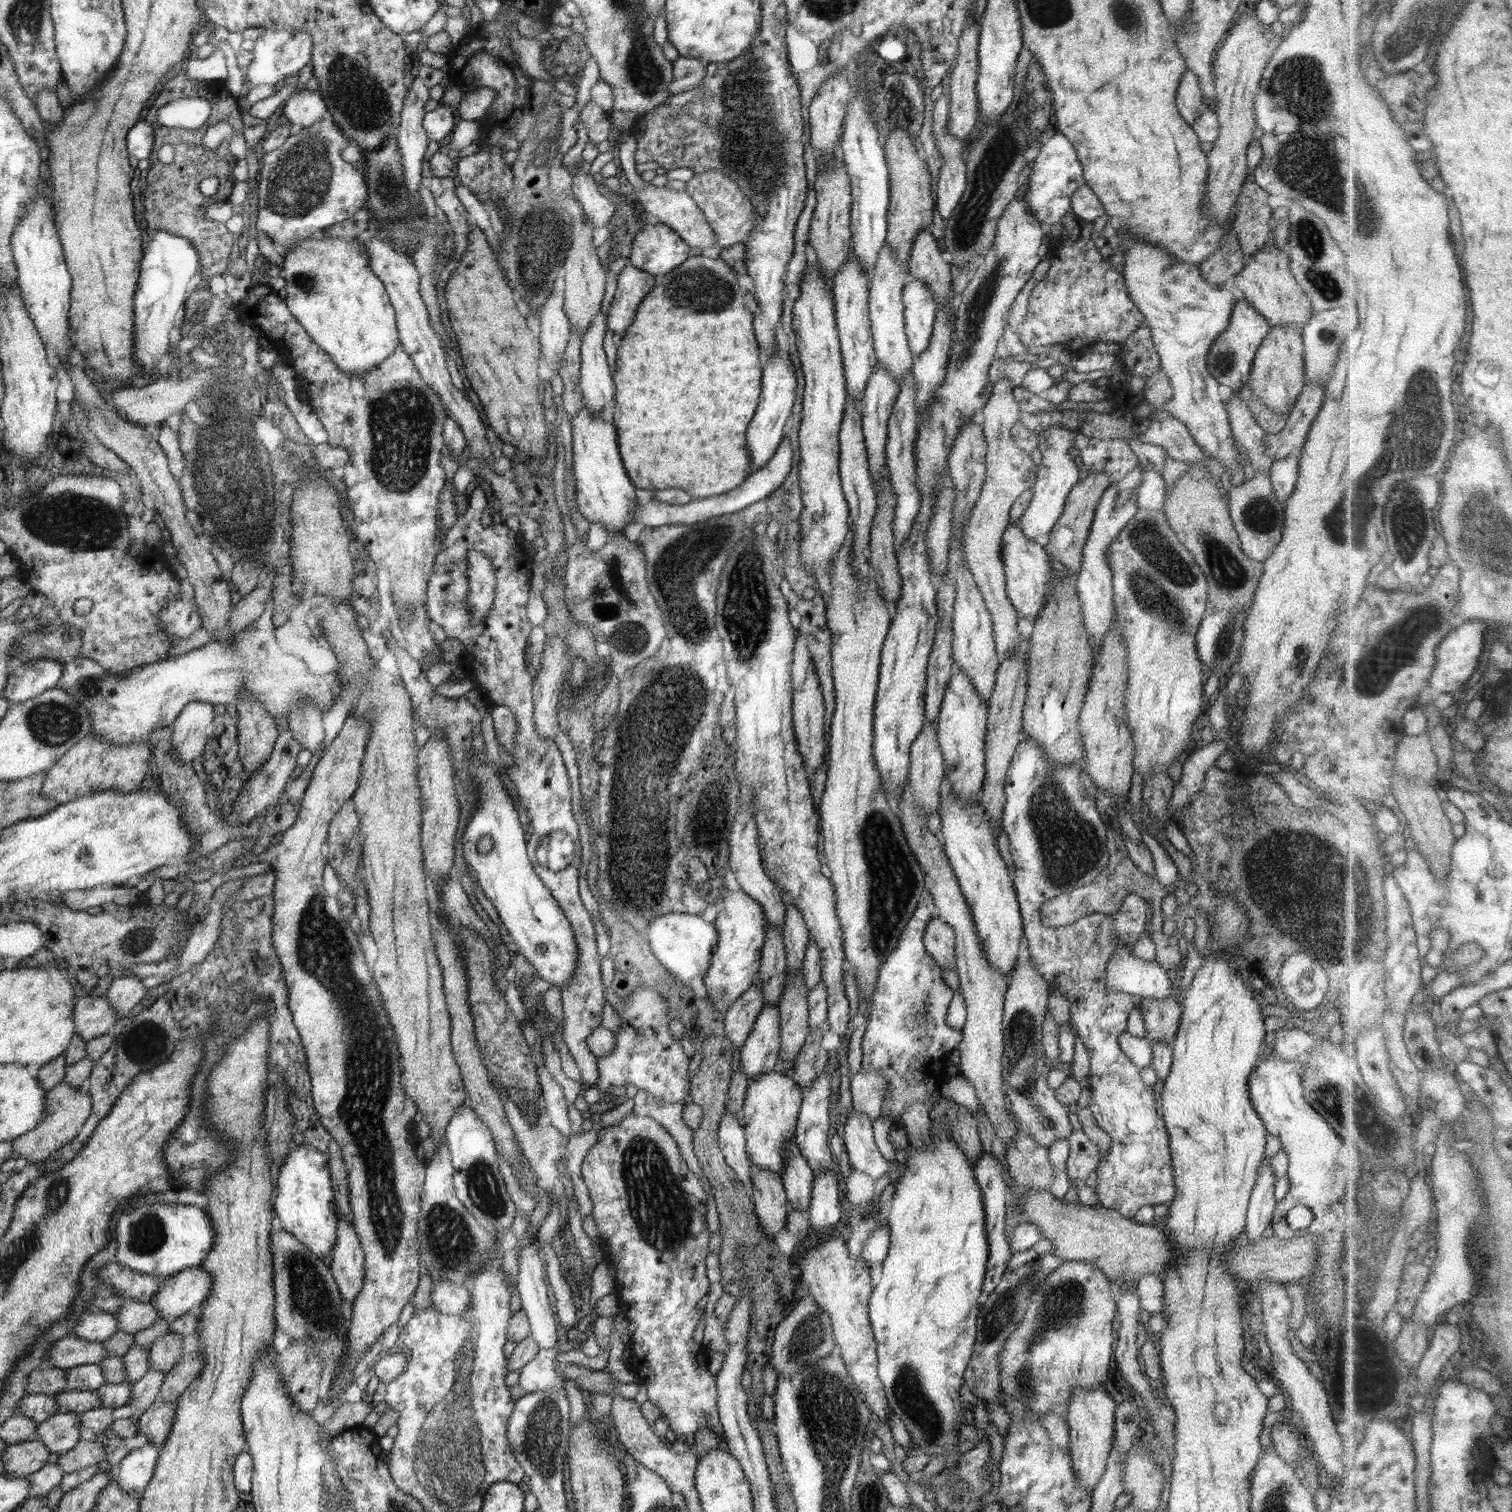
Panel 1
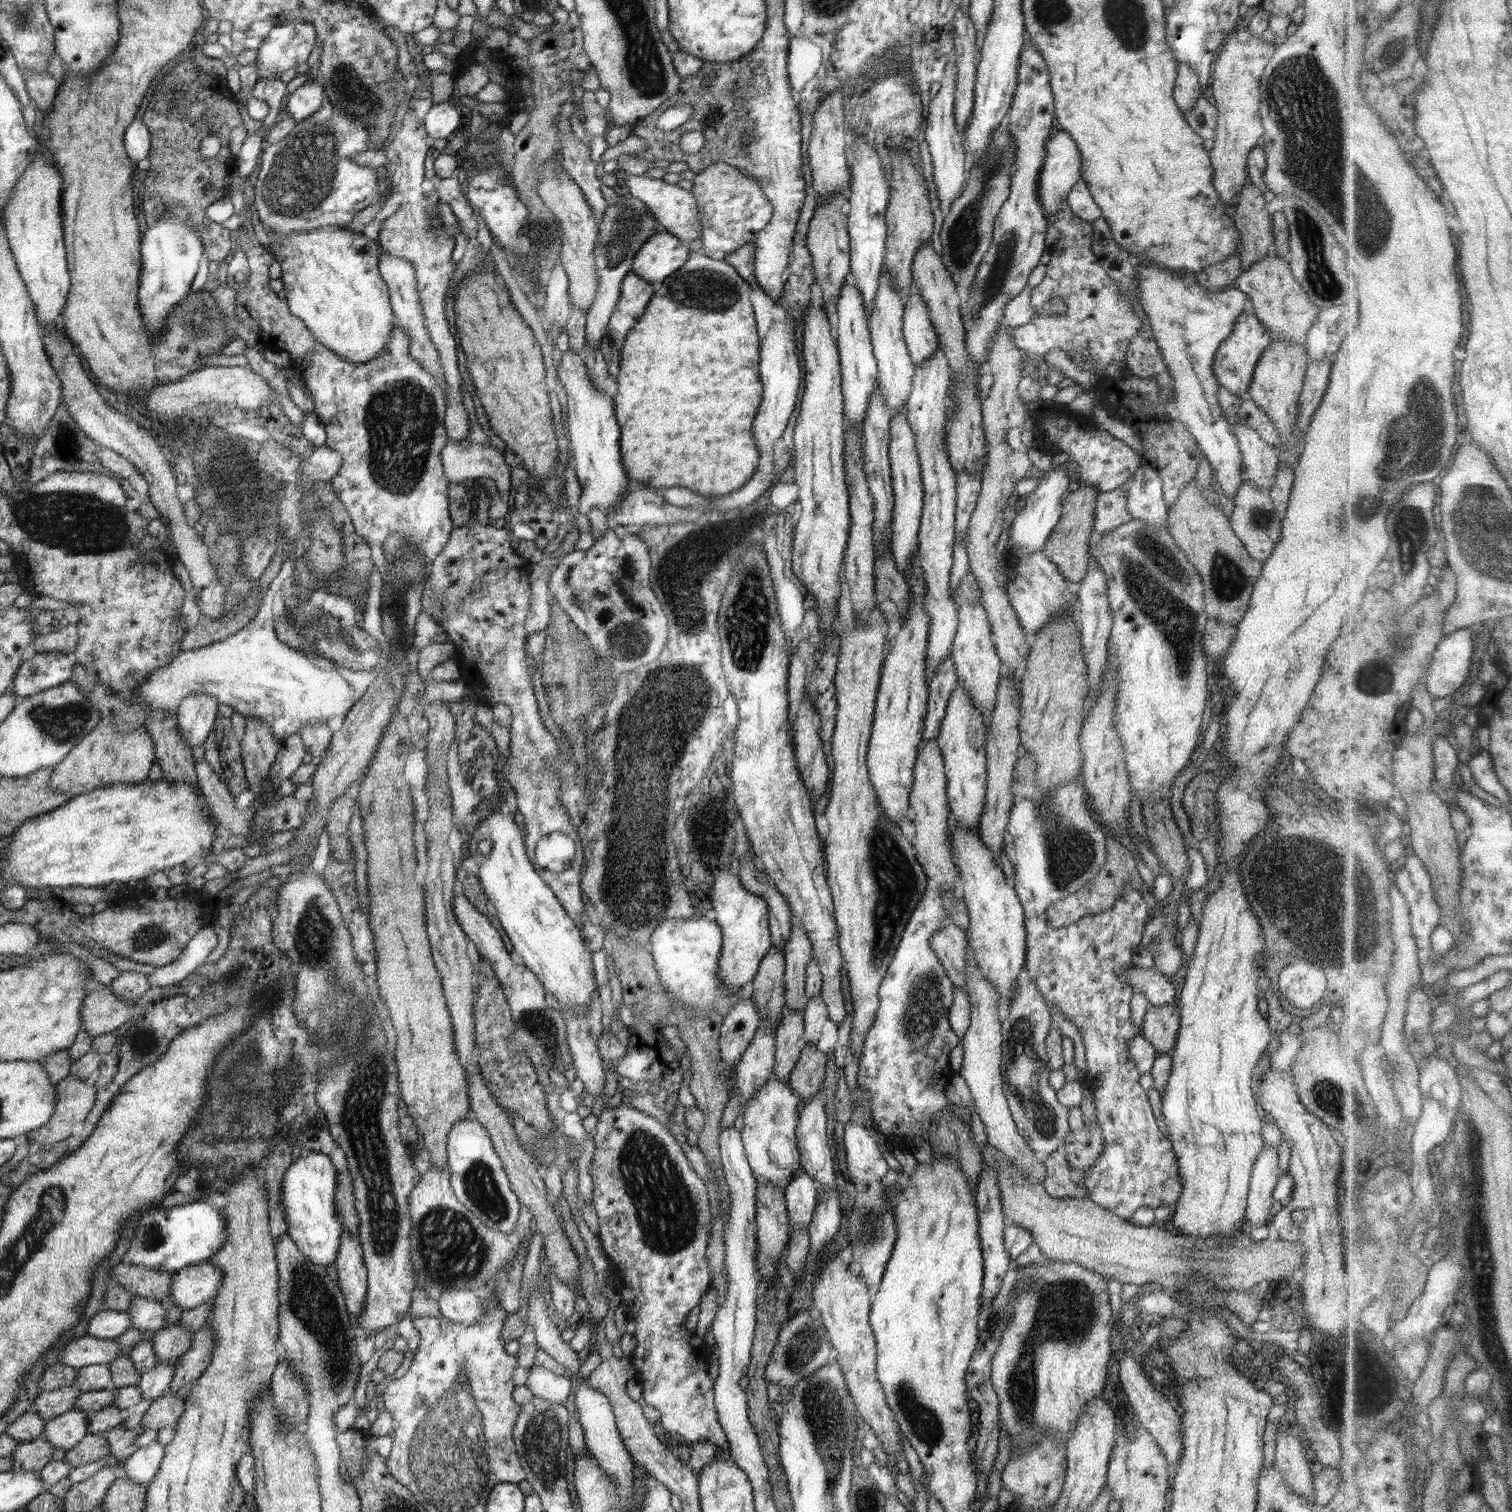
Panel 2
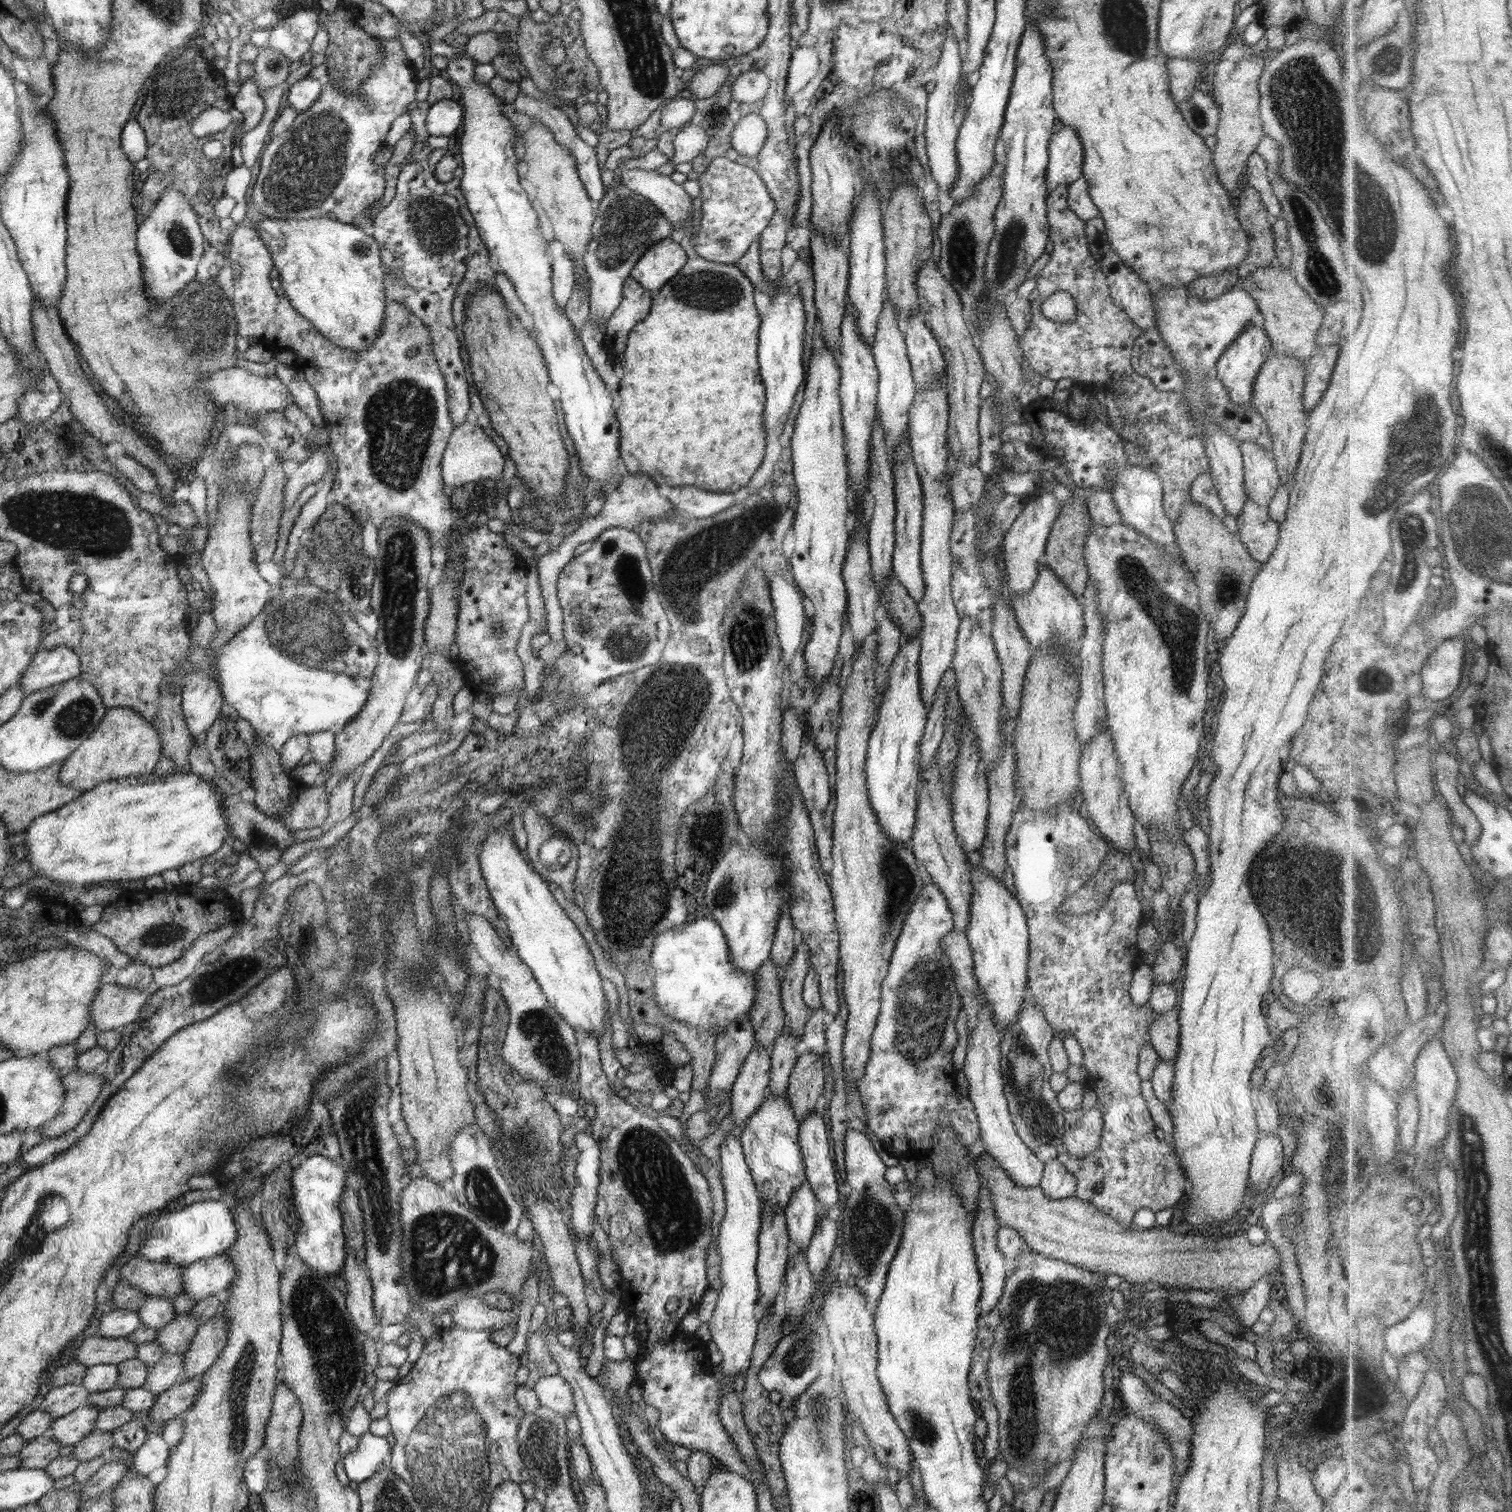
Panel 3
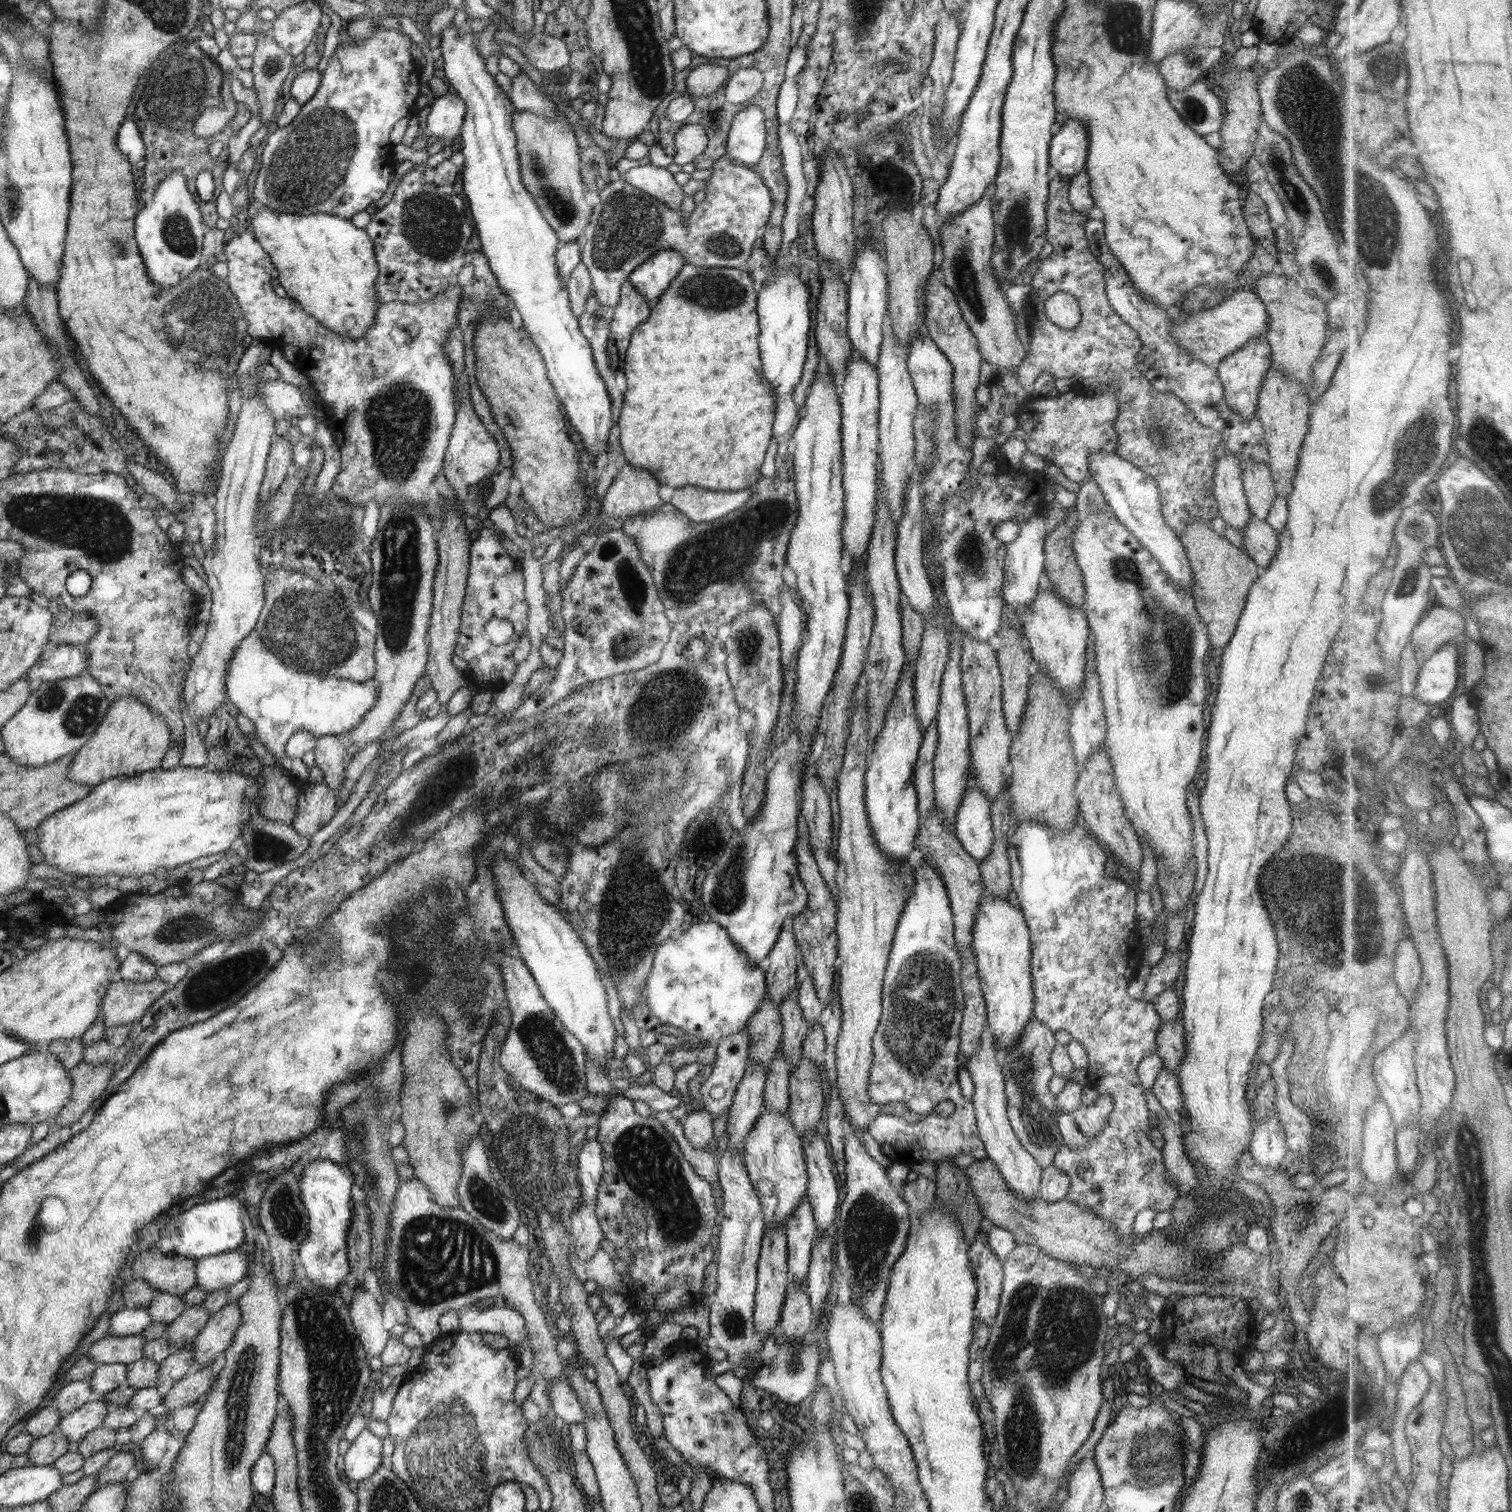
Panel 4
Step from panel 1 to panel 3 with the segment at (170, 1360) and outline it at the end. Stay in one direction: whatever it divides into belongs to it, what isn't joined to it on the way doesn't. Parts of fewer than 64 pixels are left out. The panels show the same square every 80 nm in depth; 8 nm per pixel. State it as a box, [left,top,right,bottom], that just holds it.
[155,1312,201,1354]

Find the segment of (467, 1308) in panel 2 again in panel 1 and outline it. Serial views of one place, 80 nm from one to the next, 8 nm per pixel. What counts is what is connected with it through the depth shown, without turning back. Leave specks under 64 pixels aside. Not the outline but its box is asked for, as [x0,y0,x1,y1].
[430,1281,471,1315]

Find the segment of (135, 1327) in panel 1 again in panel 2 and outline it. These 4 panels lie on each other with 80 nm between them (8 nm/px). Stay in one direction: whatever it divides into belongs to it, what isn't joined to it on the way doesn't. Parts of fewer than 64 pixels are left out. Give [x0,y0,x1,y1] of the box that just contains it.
[128,1297,166,1331]

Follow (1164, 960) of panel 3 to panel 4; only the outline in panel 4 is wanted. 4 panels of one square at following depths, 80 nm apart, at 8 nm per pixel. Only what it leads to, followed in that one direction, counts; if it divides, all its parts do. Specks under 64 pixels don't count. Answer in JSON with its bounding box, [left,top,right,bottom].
[1141,954,1182,1004]

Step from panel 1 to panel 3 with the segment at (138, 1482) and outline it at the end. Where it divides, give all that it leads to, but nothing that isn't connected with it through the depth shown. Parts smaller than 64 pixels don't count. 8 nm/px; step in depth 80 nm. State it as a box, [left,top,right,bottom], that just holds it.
[132,1435,167,1477]

